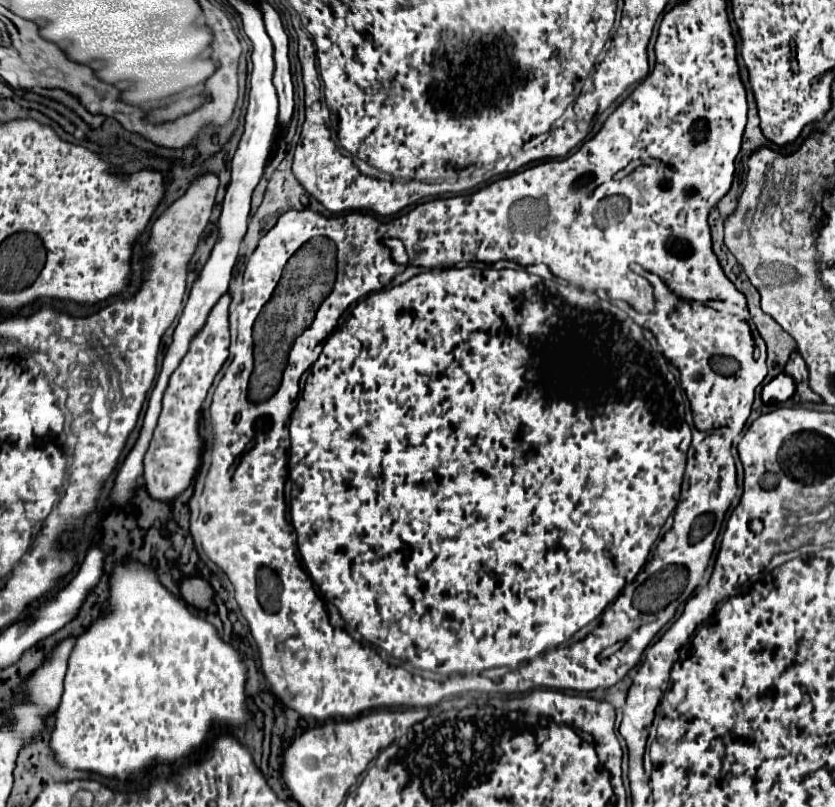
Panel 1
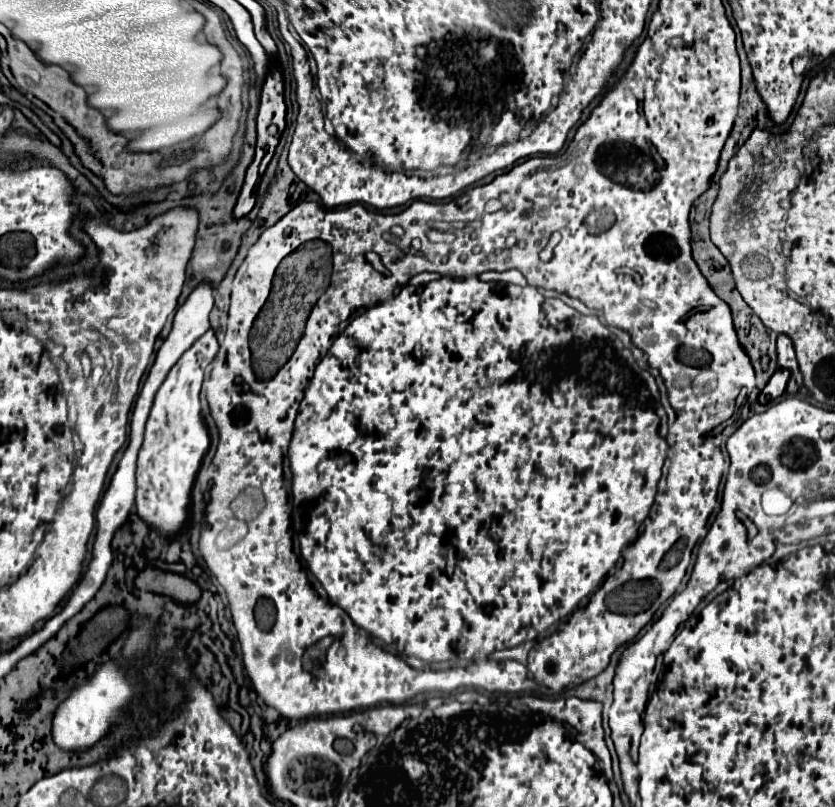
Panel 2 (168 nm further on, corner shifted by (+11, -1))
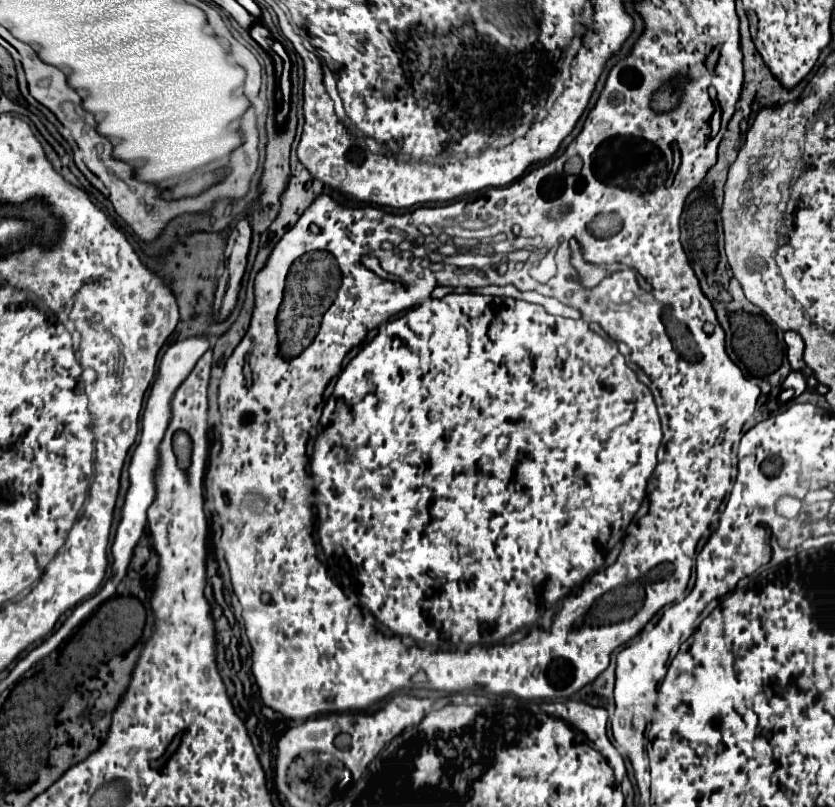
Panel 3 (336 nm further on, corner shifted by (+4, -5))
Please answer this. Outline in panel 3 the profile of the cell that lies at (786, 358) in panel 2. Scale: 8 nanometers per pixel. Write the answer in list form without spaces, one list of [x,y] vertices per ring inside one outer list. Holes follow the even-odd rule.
[[[786,331],[784,341],[786,341],[786,345],[788,345],[788,359],[790,359],[792,369],[804,371],[804,369],[806,369],[806,363],[804,363],[804,359],[802,359],[802,351],[804,351],[804,341],[802,341],[802,337],[800,337],[796,331]]]

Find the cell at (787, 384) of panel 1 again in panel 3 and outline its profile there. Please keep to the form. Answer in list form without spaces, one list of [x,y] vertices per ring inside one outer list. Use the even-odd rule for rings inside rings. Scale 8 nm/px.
[[[792,371],[786,377],[786,381],[784,381],[784,389],[790,389],[790,387],[796,391],[796,395],[804,393],[804,389],[806,389],[806,377],[800,371]]]

